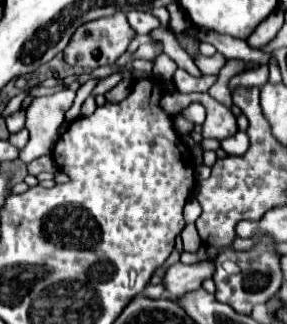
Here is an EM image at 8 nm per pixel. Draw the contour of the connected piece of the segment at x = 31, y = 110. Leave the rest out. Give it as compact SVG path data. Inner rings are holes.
M69 87L60 90L52 95L36 97L26 110L25 128L29 130L29 141L19 154L19 160L31 162L33 158L51 154L55 142L59 139L58 129L64 121L65 112L72 106L76 97L76 91Z

